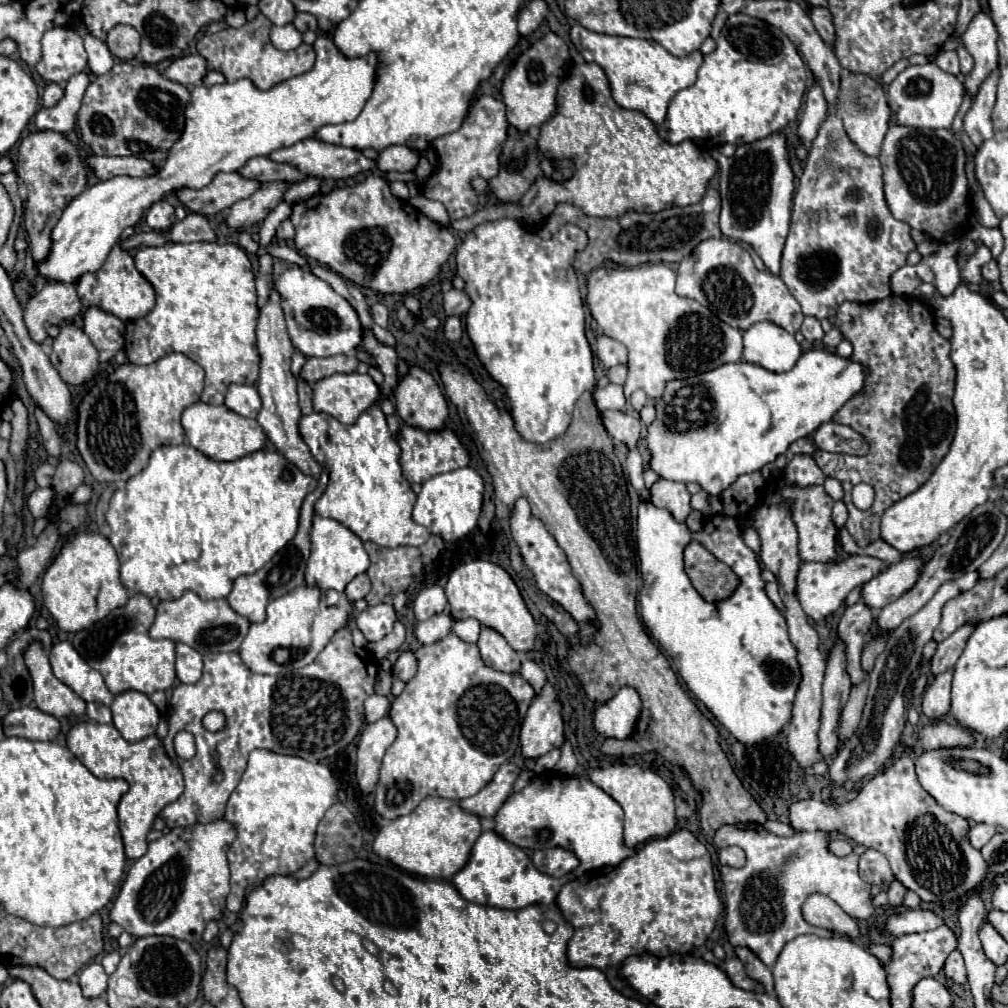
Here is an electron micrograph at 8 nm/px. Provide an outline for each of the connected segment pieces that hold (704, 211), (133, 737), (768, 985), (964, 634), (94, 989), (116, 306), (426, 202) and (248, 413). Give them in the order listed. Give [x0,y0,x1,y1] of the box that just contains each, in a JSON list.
[[538,187,722,275],[110,691,158,741],[734,947,774,995],[930,623,976,675],[80,963,108,997],[76,229,156,321],[408,195,450,227],[224,385,262,419]]

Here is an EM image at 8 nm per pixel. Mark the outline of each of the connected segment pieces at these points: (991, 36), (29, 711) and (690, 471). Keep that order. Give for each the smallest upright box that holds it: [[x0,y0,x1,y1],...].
[[962,11,998,97],[2,707,60,741],[646,347,868,497]]

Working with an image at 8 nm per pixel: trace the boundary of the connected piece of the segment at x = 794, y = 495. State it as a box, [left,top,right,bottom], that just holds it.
[782,485,838,563]

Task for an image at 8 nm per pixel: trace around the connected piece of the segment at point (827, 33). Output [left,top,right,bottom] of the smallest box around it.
[810,7,836,43]

